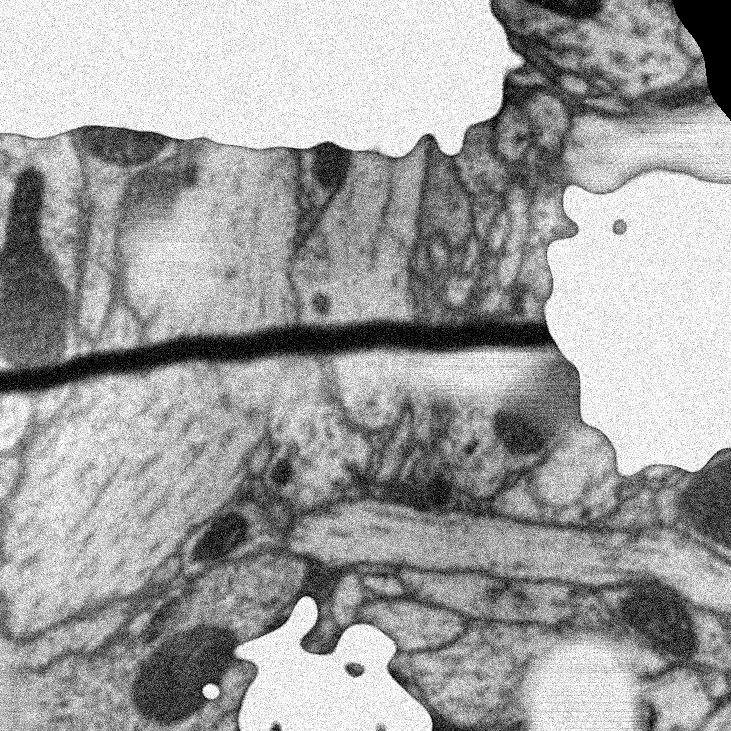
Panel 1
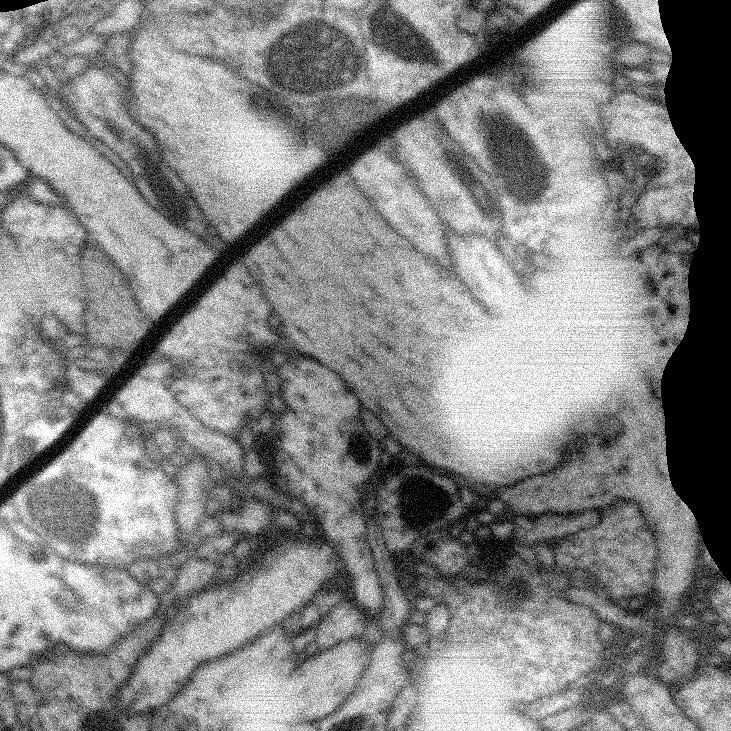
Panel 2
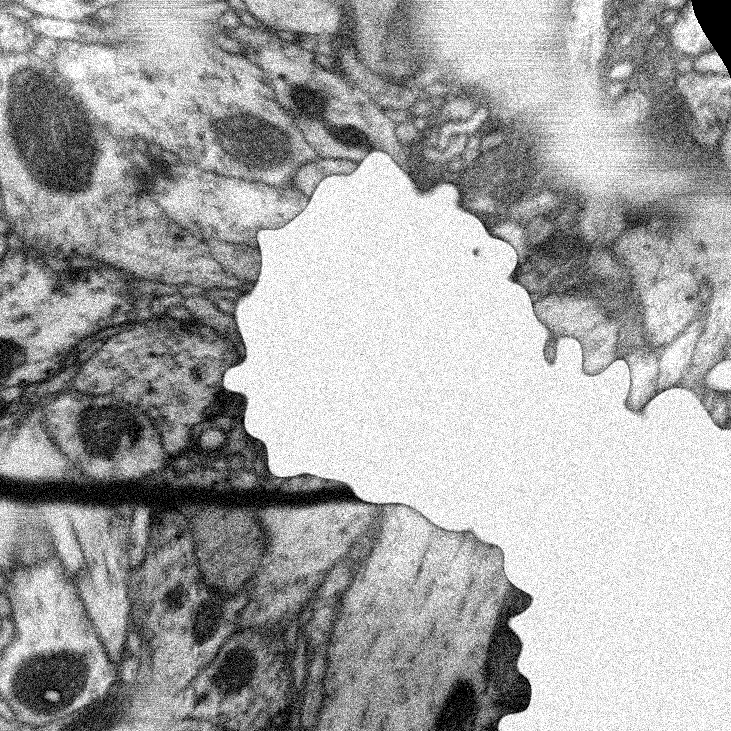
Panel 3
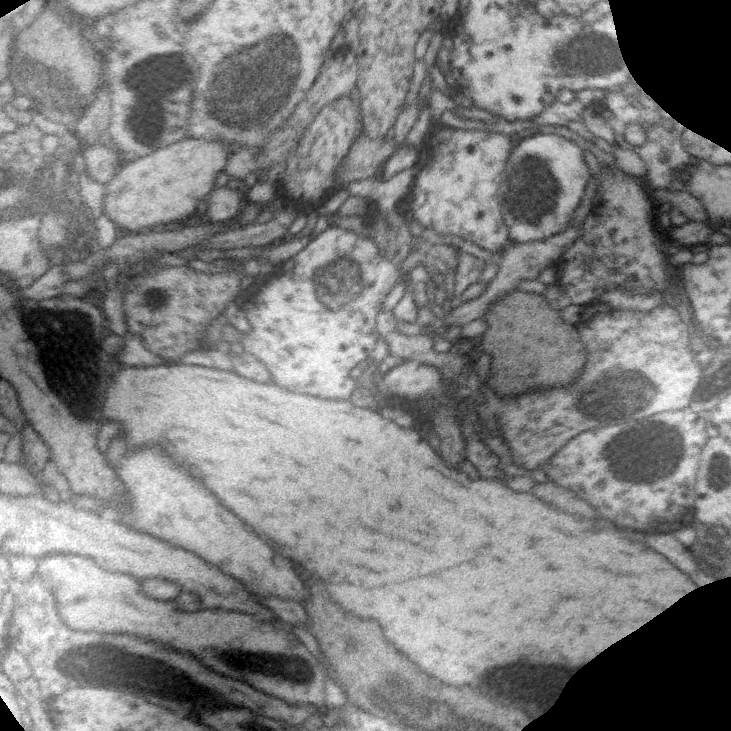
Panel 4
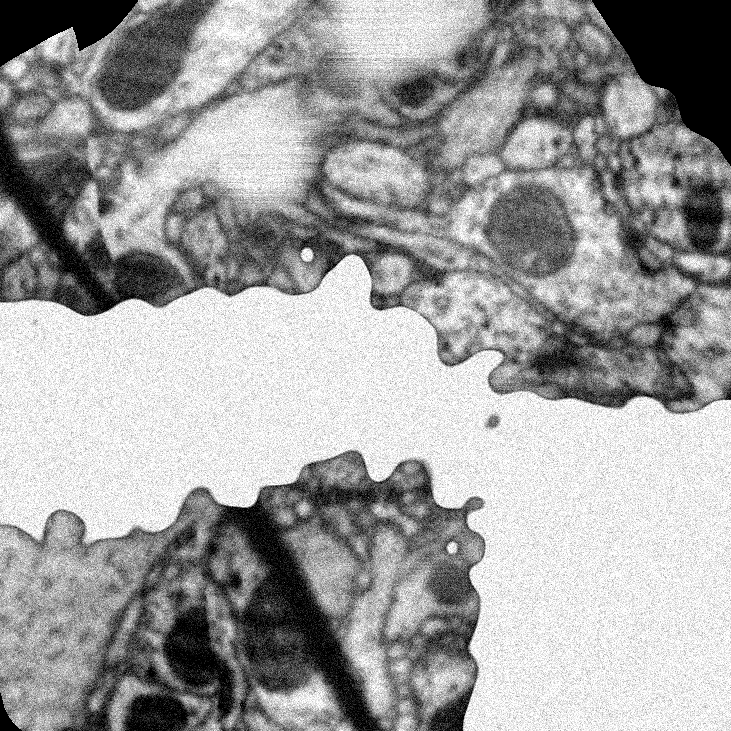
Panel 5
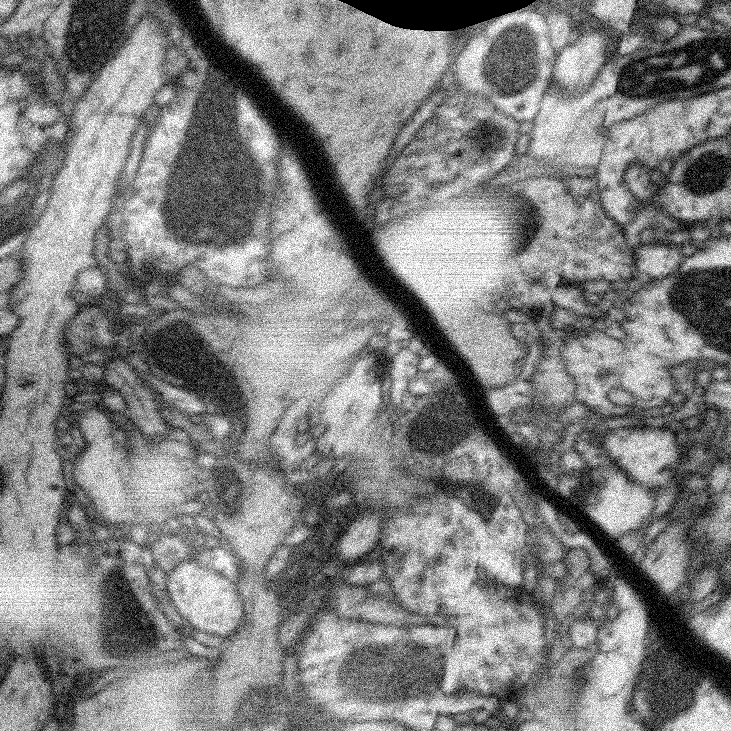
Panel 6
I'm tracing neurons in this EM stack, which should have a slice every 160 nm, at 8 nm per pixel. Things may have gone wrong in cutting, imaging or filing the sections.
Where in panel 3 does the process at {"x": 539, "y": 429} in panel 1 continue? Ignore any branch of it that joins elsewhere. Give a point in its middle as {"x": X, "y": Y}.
{"x": 169, "y": 366}

